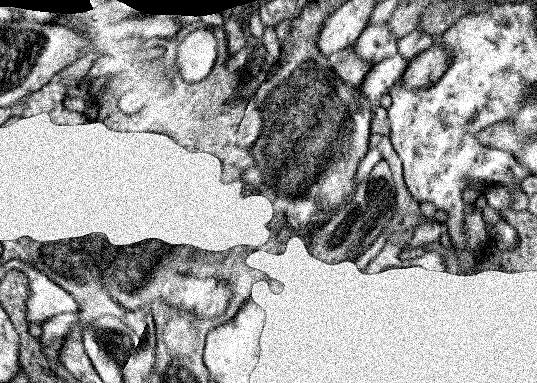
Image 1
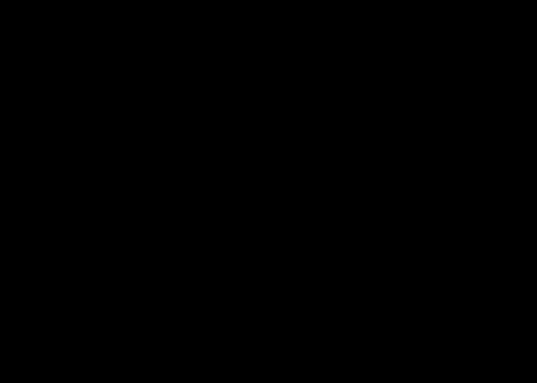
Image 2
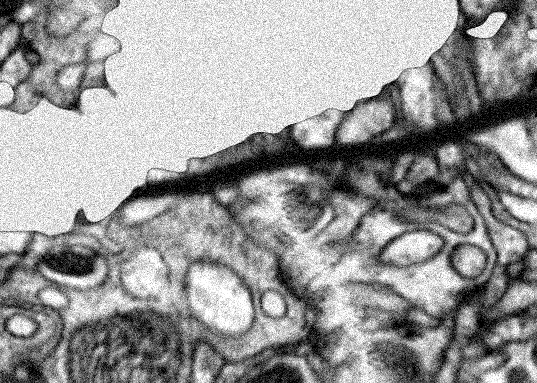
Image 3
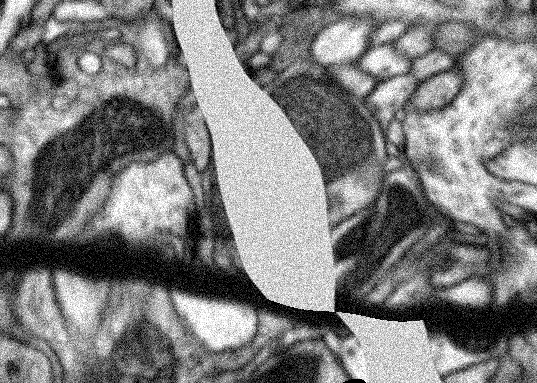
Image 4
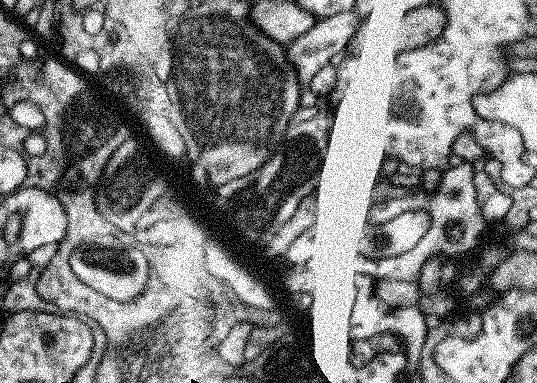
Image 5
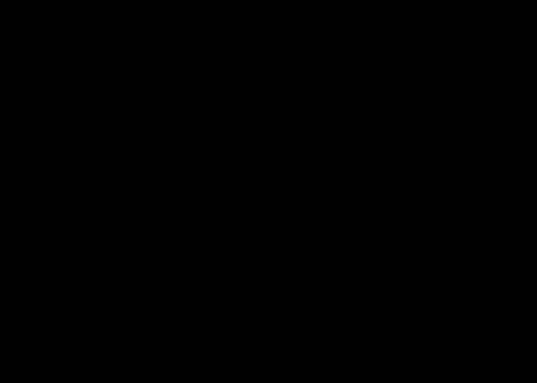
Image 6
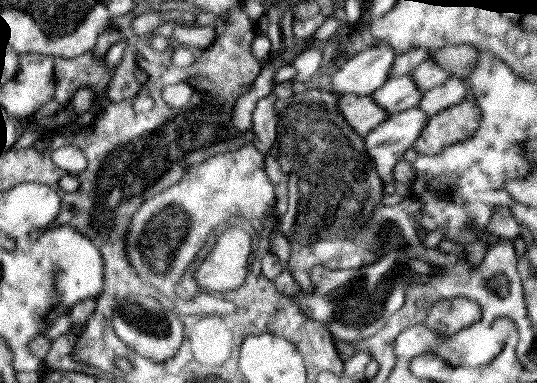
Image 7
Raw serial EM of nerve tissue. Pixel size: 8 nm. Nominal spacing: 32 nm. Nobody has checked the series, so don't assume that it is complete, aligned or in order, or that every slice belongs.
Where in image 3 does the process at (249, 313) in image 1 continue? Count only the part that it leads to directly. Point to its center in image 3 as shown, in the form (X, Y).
(218, 297)

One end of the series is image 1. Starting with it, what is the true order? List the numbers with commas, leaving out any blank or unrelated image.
1, 4, 5, 7, 3

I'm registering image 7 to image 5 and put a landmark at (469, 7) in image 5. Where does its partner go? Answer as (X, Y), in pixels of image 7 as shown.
(502, 101)

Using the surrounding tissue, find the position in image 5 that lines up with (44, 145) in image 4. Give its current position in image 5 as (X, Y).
(69, 101)

